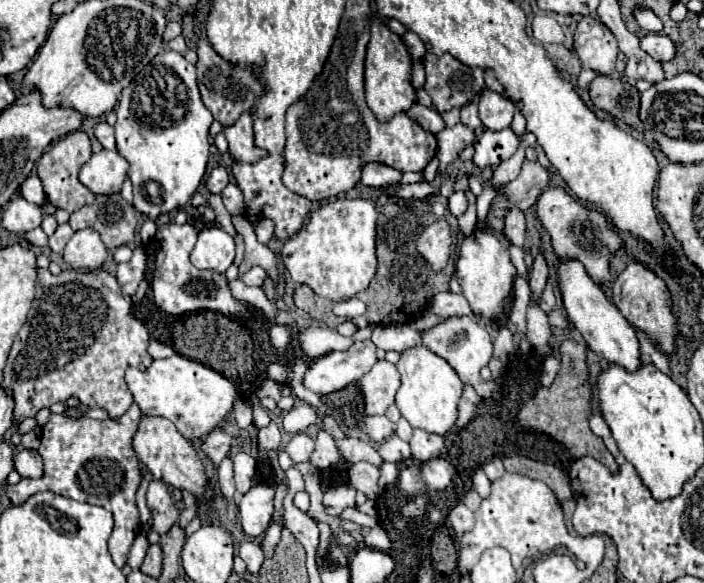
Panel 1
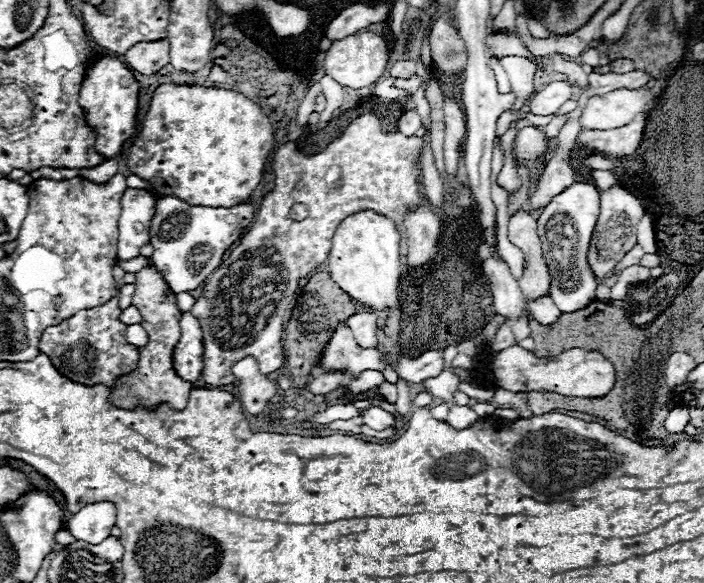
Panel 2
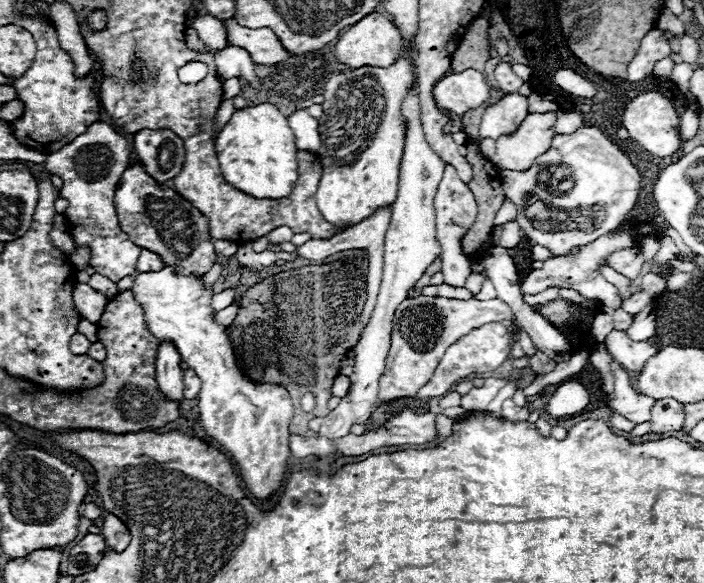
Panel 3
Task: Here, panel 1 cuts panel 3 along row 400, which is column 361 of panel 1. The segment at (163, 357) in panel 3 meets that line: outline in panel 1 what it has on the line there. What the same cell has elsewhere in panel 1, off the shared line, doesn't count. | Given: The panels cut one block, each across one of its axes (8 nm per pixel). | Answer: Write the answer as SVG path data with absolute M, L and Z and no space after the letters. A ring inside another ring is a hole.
M366 164L362 170L362 178L360 182L372 188L386 188L386 186L394 186L398 184L402 178L402 172L396 168L390 168L386 164Z

